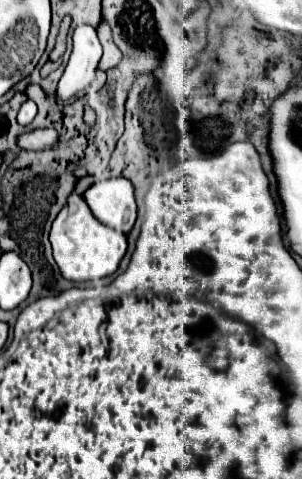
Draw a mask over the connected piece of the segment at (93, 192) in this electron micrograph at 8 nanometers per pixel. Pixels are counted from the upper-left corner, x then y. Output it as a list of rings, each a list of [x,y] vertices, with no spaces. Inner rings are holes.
[[[108,178],[96,182],[84,192],[84,200],[102,224],[124,234],[132,230],[138,208],[134,200],[134,186],[130,180]]]

